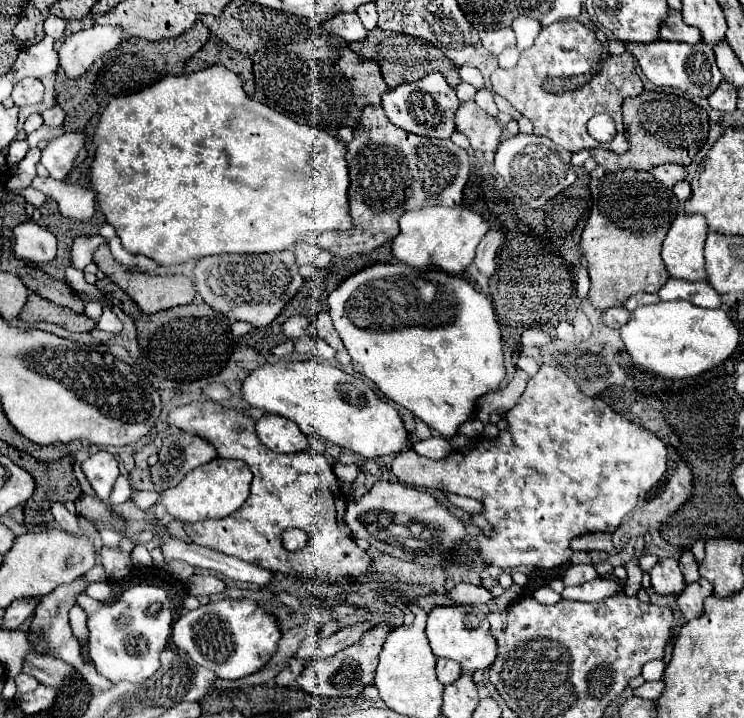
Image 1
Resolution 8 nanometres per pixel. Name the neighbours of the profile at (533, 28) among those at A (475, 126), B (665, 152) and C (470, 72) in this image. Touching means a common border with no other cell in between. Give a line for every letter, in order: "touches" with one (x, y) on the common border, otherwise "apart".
A: apart
B: apart
C: apart

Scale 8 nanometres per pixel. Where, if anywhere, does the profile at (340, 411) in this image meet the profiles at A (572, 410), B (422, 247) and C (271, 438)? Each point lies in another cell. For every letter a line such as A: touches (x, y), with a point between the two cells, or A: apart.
A: touches (403, 450)
B: apart
C: touches (289, 420)

